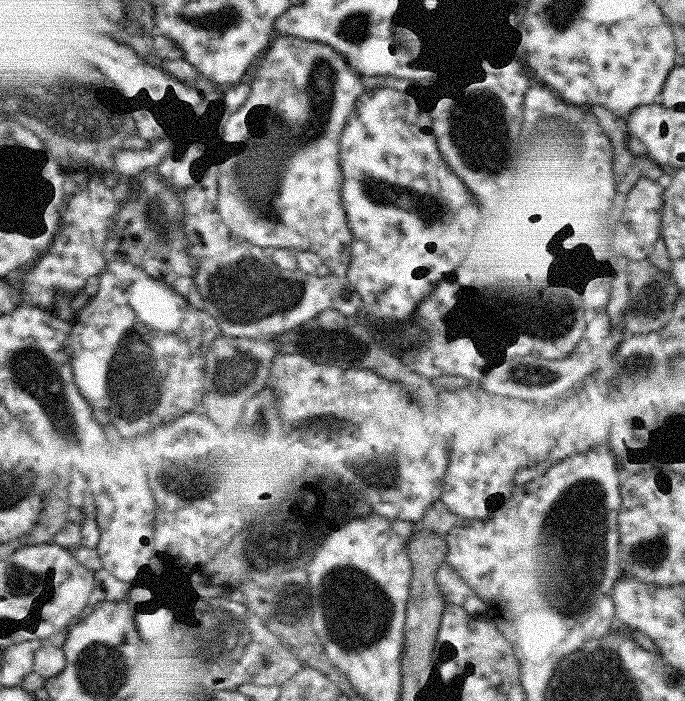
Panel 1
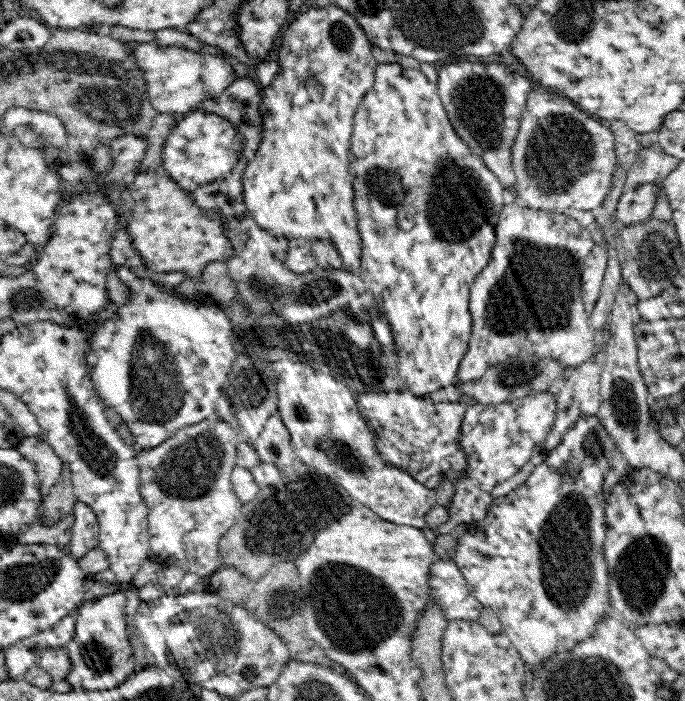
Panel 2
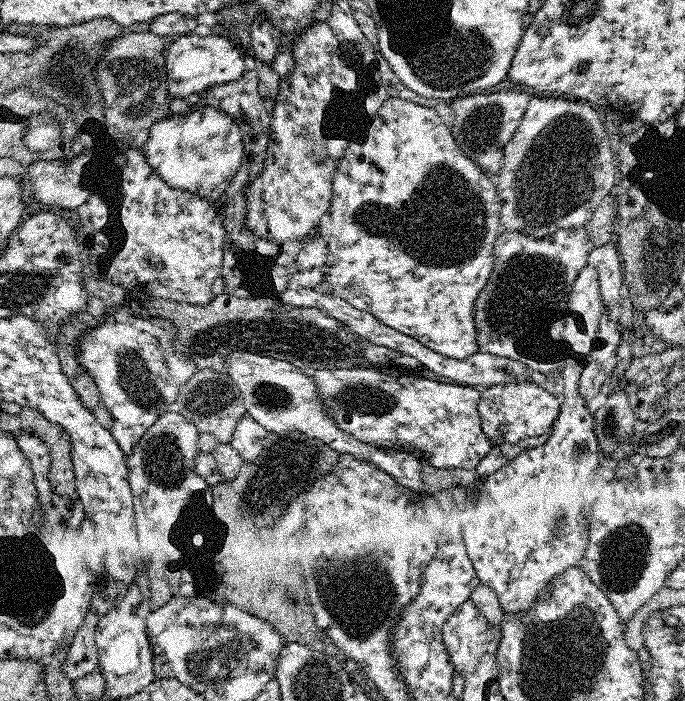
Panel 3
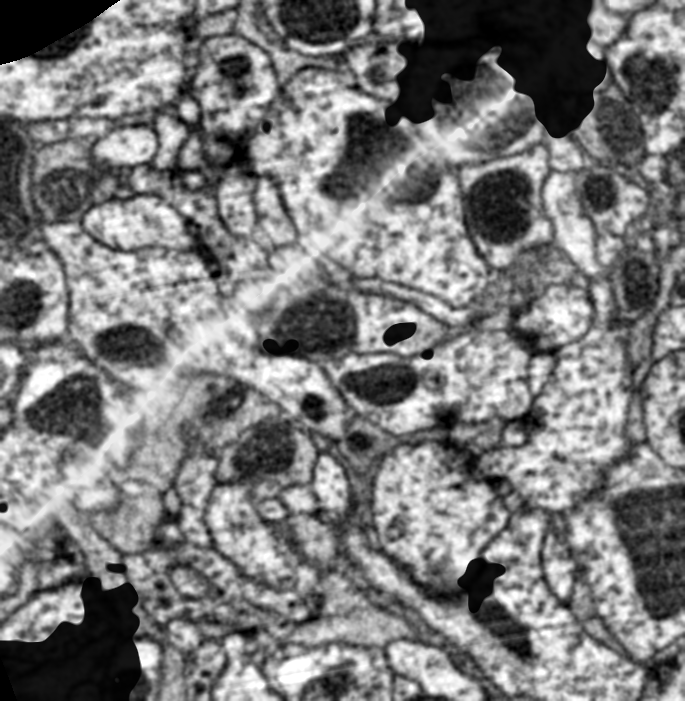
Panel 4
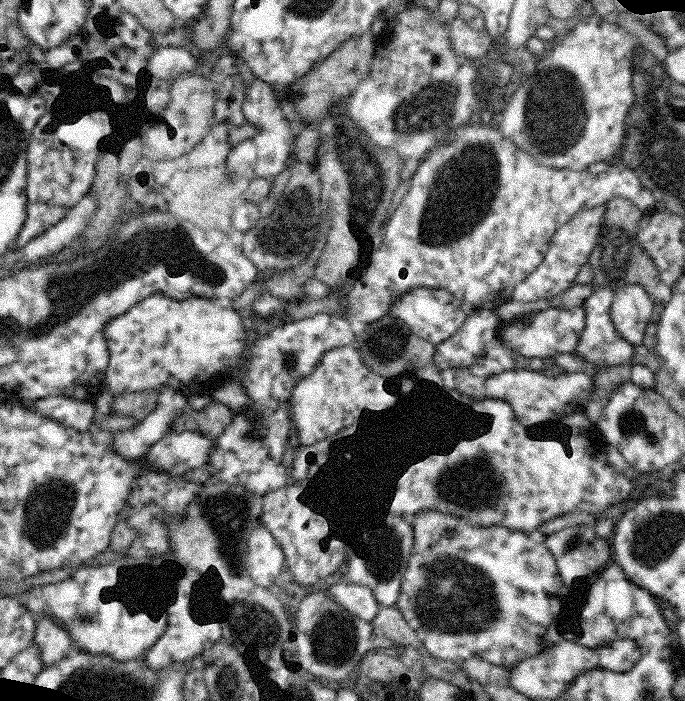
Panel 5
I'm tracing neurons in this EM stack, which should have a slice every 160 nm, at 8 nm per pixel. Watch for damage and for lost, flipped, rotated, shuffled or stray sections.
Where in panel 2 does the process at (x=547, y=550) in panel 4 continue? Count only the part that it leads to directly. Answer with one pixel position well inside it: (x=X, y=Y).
(x=484, y=672)

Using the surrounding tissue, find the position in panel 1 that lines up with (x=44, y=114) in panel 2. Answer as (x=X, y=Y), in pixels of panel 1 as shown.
(x=44, y=125)

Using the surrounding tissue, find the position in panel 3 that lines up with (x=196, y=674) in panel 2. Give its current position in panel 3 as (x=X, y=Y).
(x=205, y=680)

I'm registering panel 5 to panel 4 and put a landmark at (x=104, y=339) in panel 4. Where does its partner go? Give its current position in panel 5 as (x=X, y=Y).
(x=482, y=172)

